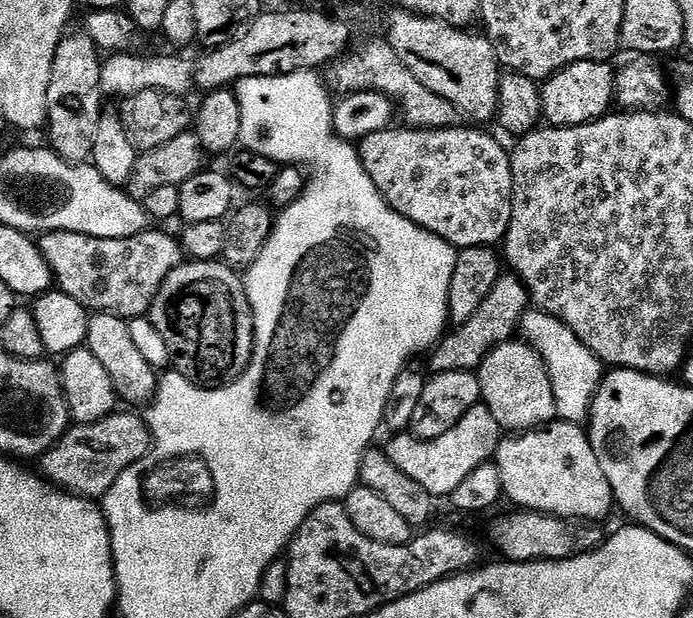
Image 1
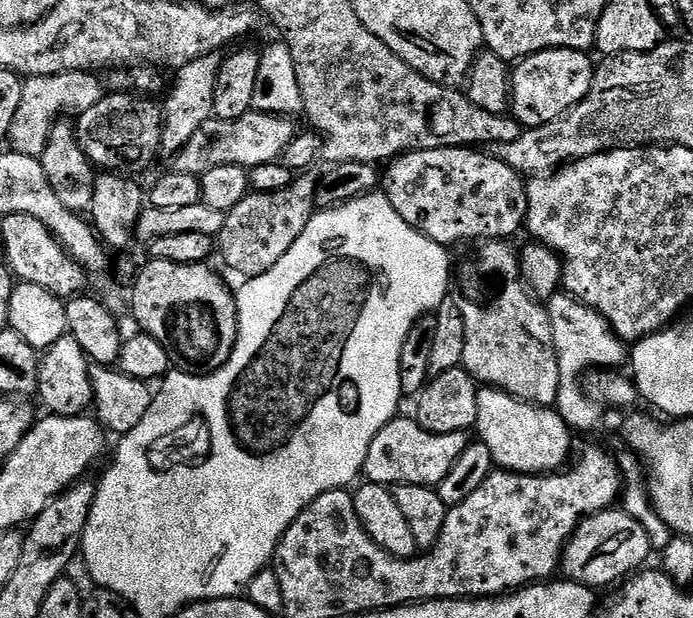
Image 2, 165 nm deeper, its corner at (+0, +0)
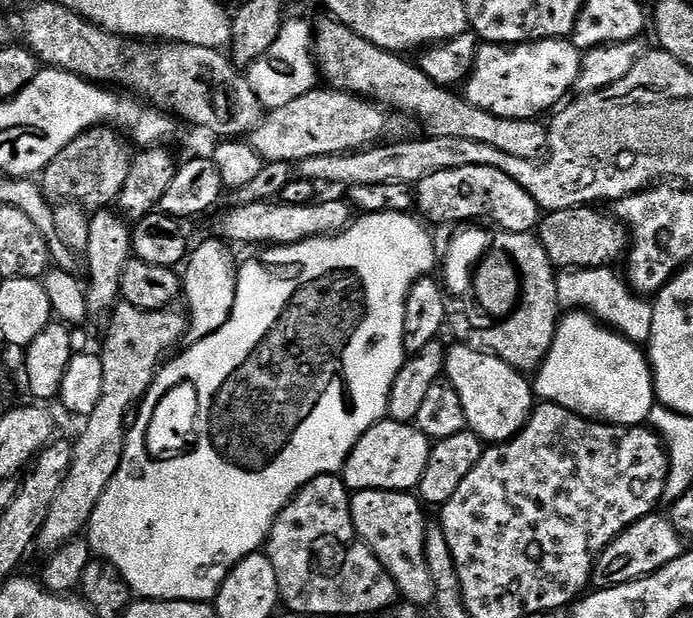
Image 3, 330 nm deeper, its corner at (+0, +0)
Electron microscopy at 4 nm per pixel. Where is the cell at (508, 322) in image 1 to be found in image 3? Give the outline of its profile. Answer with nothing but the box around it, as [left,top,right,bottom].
[538,206,630,270]

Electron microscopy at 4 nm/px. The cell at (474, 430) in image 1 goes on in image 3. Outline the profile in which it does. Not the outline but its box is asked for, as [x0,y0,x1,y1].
[342,418,432,492]

